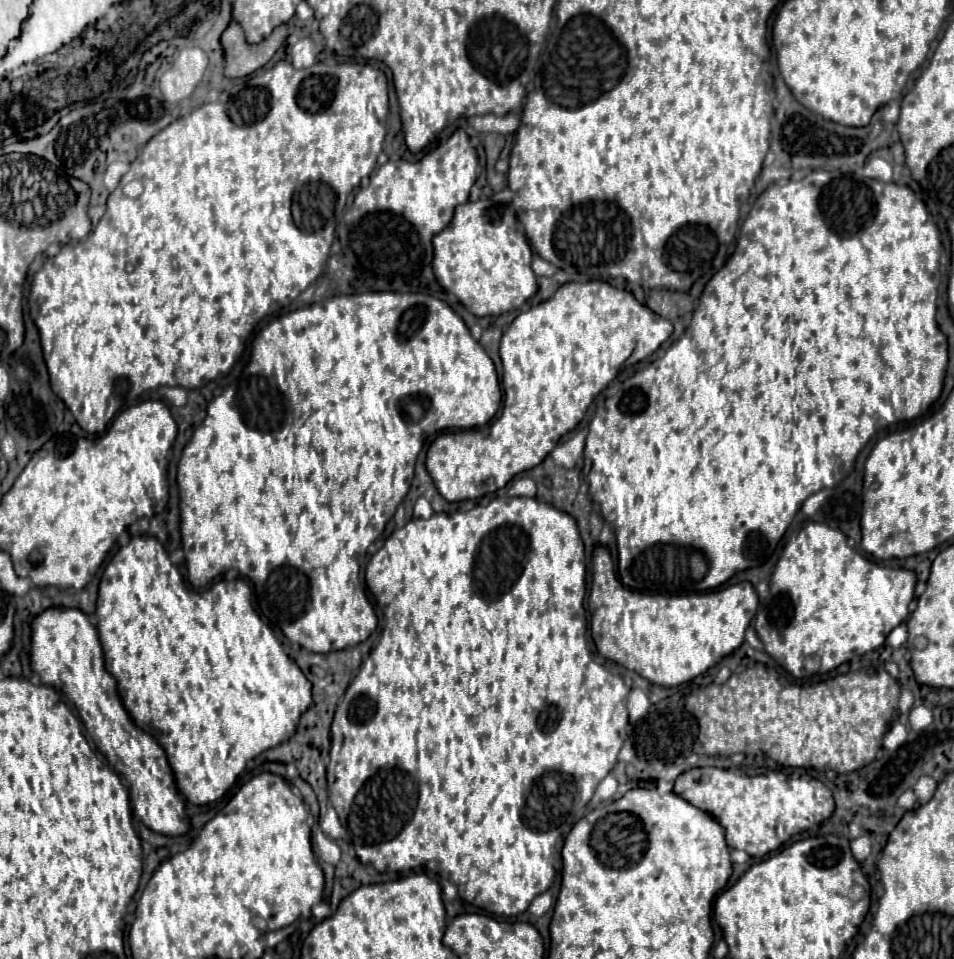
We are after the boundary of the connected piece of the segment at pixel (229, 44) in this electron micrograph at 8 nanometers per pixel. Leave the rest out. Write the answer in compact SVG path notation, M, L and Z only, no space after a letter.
M230 22L224 34L220 36L220 44L224 48L224 58L226 58L226 76L242 78L256 72L274 56L274 52L282 46L286 36L288 28L280 24L274 28L270 38L262 40L260 44L248 44L242 28L236 22Z

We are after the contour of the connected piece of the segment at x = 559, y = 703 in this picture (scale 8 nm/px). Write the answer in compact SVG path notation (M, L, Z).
M494 493L475 501L478 503L472 508L462 501L457 511L434 513L428 520L412 518L392 532L366 566L366 584L375 597L374 611L383 627L382 636L368 660L362 662L334 714L327 767L328 800L338 812L362 864L372 864L378 872L386 872L386 868L392 872L421 868L433 879L434 875L439 878L446 874L448 880L456 884L462 900L466 898L470 904L490 914L516 916L524 912L538 894L550 888L556 874L554 844L558 836L566 836L572 824L584 816L582 808L588 804L602 778L614 768L626 738L626 698L630 688L620 676L606 668L588 668L592 658L586 644L586 564L584 544L574 518L536 498L499 497Z

